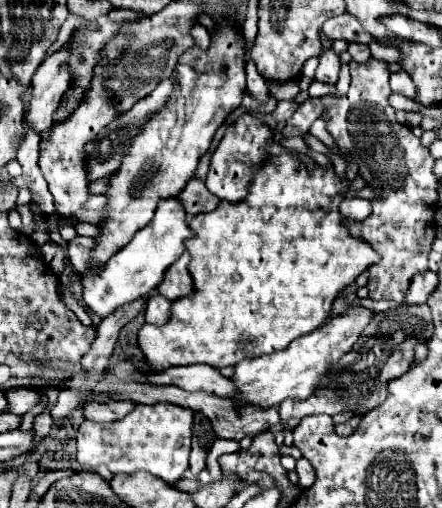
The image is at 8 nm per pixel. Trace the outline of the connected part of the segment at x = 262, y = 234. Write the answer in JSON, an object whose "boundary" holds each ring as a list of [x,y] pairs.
{"boundary":[[[272,142],[270,144],[270,152],[268,152],[268,160],[266,164],[258,170],[258,174],[252,178],[252,184],[248,188],[248,196],[242,200],[242,202],[220,202],[216,210],[212,212],[206,212],[206,214],[198,214],[198,216],[192,216],[190,218],[190,230],[194,232],[192,238],[184,240],[186,244],[186,250],[192,254],[192,260],[188,264],[188,270],[190,270],[190,276],[194,280],[194,292],[188,294],[186,298],[180,298],[180,300],[174,300],[172,302],[172,316],[166,324],[162,326],[150,326],[150,324],[144,324],[138,332],[138,346],[146,358],[146,364],[152,372],[162,372],[166,368],[172,368],[172,366],[190,366],[190,364],[208,364],[212,368],[228,368],[228,366],[236,366],[240,360],[244,358],[258,358],[258,356],[264,356],[264,354],[272,354],[272,352],[278,352],[282,348],[286,348],[286,344],[290,344],[294,338],[306,334],[306,332],[312,332],[314,328],[318,328],[318,324],[324,324],[326,316],[330,314],[332,310],[332,302],[336,298],[336,294],[352,284],[356,280],[356,276],[360,272],[364,272],[370,264],[378,262],[378,254],[370,248],[370,244],[366,242],[360,242],[360,240],[354,240],[344,228],[342,228],[342,216],[338,212],[338,206],[342,202],[340,194],[346,190],[346,186],[338,180],[338,176],[334,174],[334,168],[332,164],[328,164],[326,168],[318,166],[314,170],[314,174],[308,174],[306,172],[306,166],[296,158],[292,156],[288,150],[284,150],[278,142]]]}

